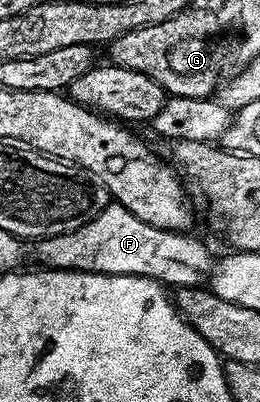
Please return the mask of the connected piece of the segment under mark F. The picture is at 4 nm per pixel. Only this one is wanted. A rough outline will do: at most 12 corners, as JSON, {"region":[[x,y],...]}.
{"region":[[111,202],[44,236],[50,270],[143,276],[193,288],[212,267],[189,231]]}

